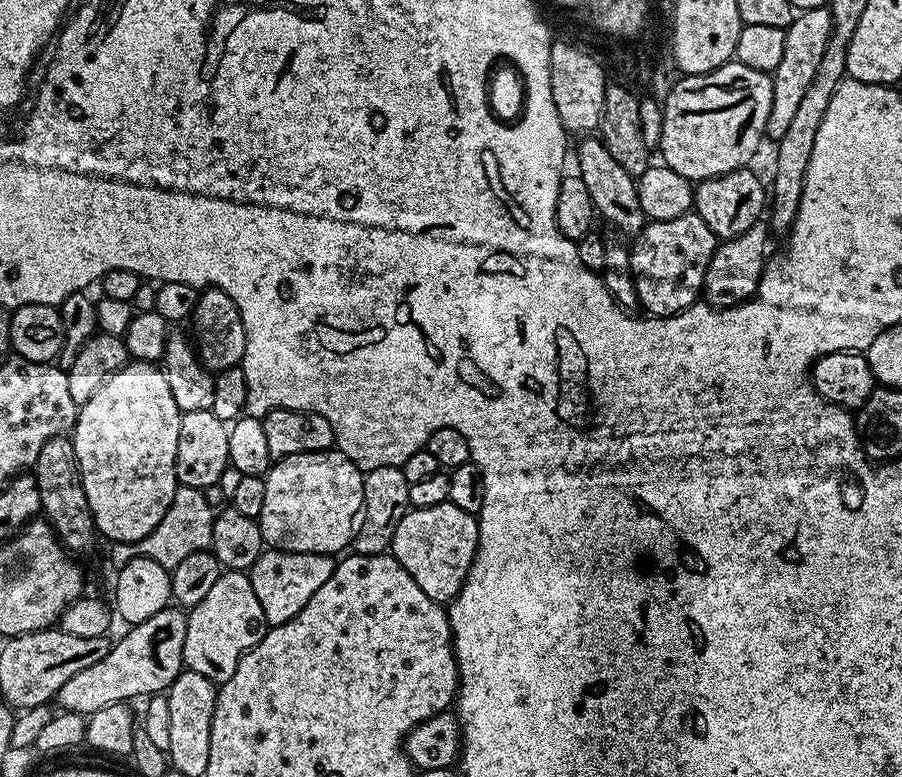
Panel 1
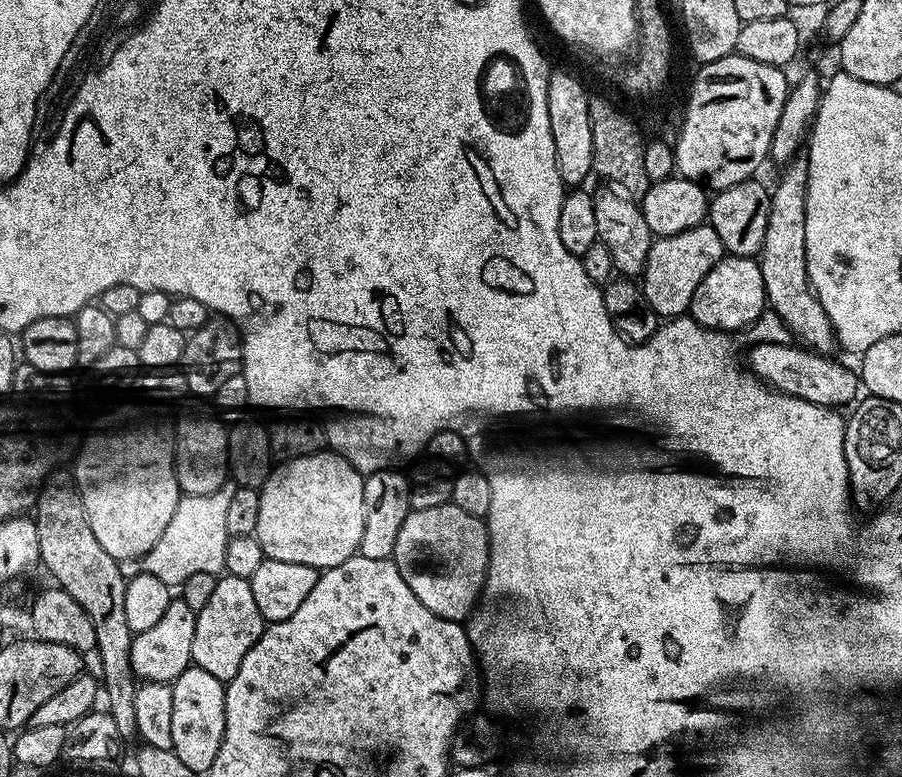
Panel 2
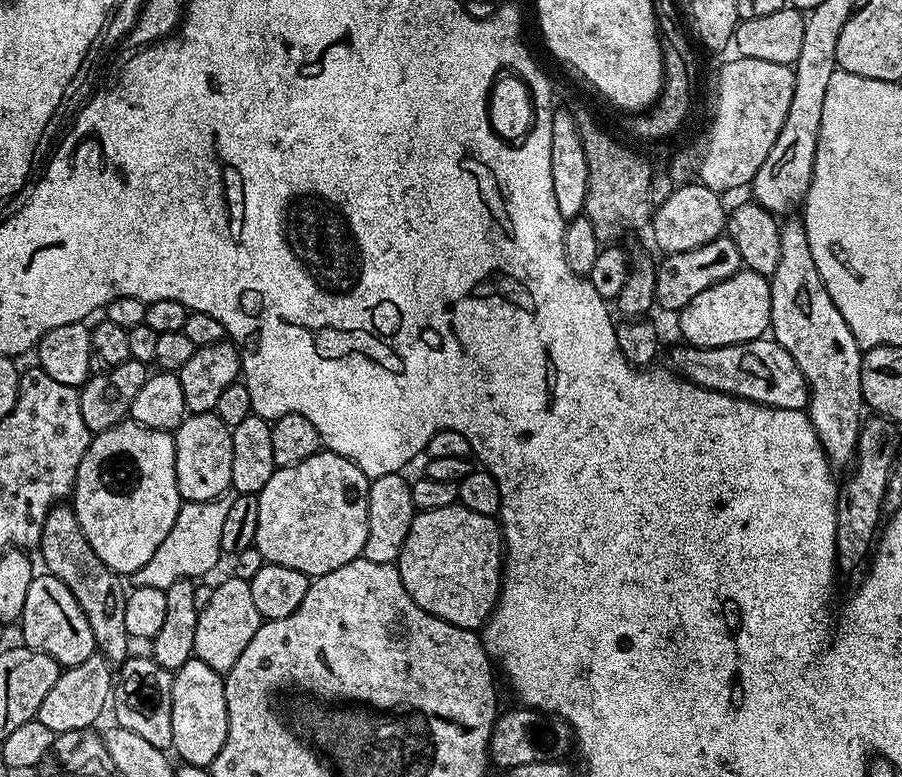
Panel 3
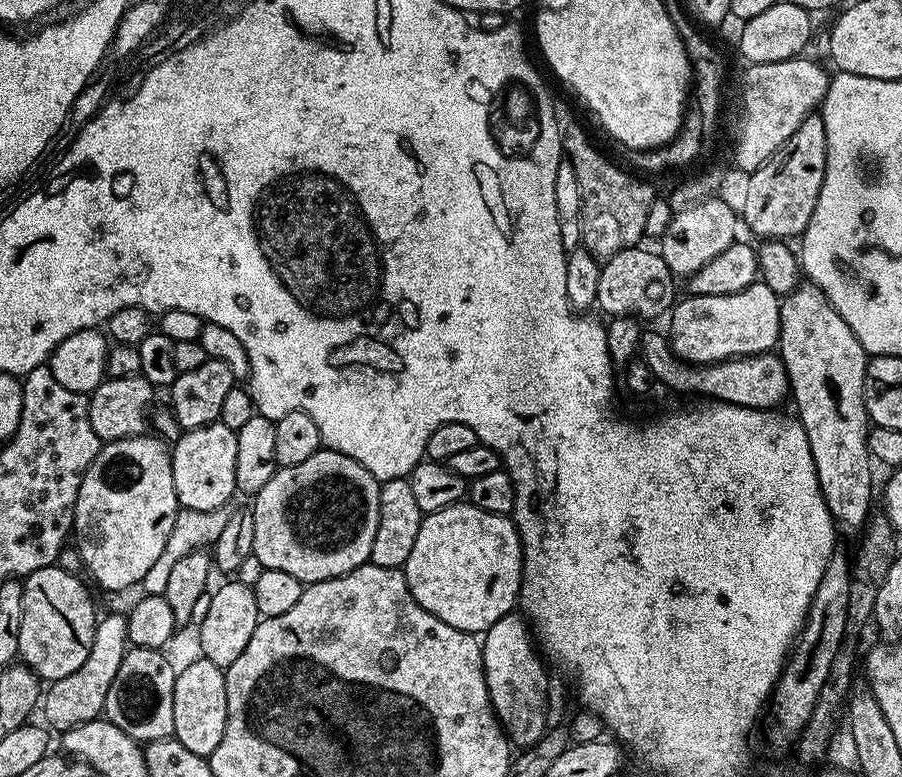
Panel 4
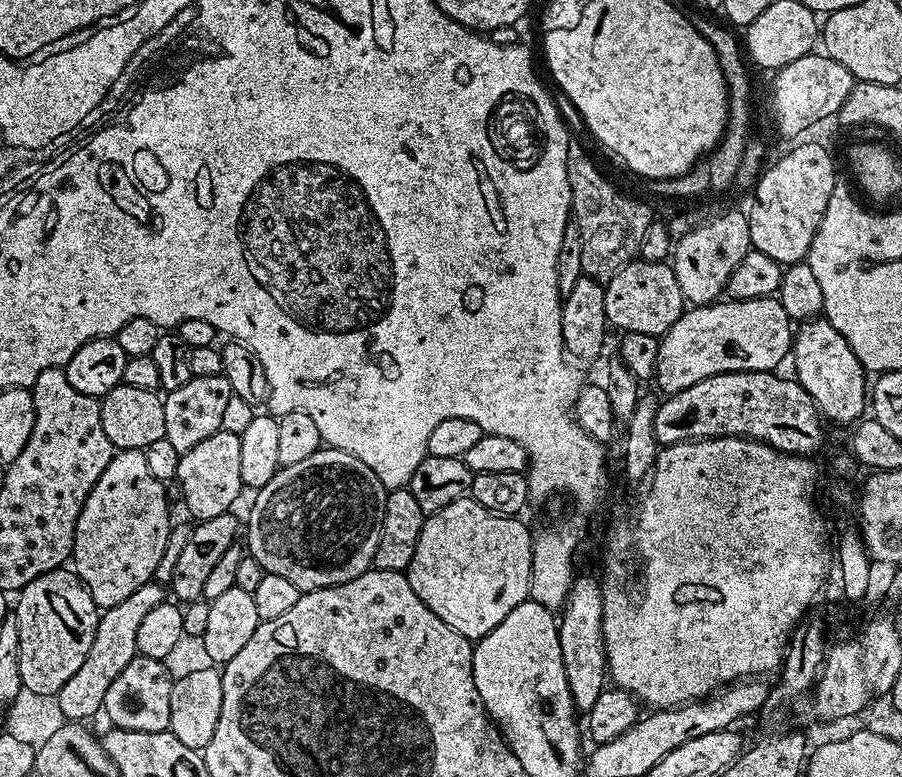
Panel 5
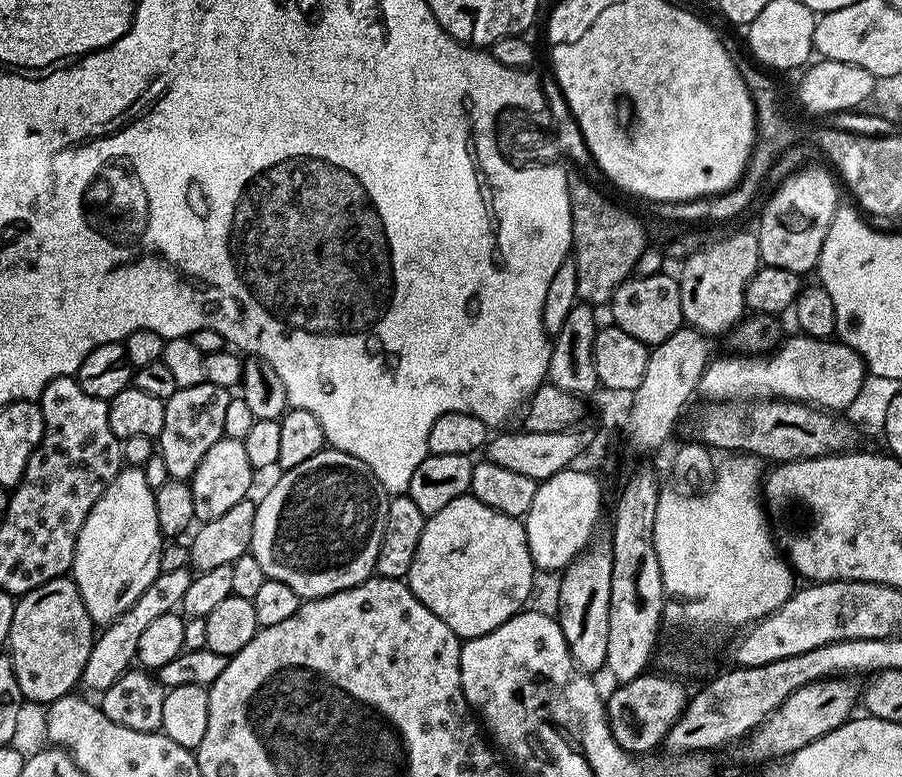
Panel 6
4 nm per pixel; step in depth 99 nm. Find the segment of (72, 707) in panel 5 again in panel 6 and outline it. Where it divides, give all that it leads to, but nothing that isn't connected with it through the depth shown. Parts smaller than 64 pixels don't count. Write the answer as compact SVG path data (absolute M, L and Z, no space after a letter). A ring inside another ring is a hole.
M187 567L160 571L154 578L154 582L150 582L150 586L146 586L146 590L139 596L137 602L134 602L130 610L120 615L113 623L105 625L101 629L102 634L99 633L93 639L90 656L83 668L81 685L90 690L103 692L112 686L121 674L129 671L135 661L139 635L150 626L150 622L155 622L161 614L174 612L180 608L186 590L190 590L192 577L193 573Z

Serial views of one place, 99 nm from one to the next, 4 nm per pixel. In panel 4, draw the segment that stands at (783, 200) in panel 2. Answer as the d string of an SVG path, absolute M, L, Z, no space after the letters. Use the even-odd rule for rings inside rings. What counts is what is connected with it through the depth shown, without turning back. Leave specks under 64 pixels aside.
M802 282L788 296L783 297L780 301L780 343L778 345L778 355L780 361L786 366L786 374L790 385L790 396L794 401L796 399L796 412L800 425L806 430L806 438L810 442L810 454L814 458L814 470L818 474L818 486L822 490L822 498L826 502L826 506L832 515L833 525L837 529L840 528L844 532L849 532L854 538L859 537L863 533L868 517L873 511L872 505L872 466L874 460L868 453L868 434L870 429L870 421L868 419L868 411L866 410L866 398L864 397L864 383L866 382L866 366L869 362L869 355L865 352L864 347L860 345L860 340L854 334L854 330L850 330L850 326L842 318L842 314L838 314L838 310L834 310L834 306L818 285L811 282Z

